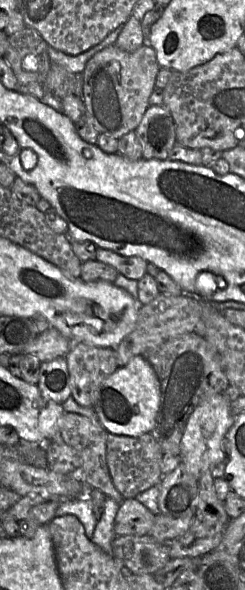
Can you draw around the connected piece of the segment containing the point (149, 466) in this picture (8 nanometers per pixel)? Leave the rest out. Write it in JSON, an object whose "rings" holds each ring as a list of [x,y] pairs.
{"rings":[[[107,434],[106,461],[112,482],[125,499],[136,496],[160,483],[163,475],[161,462],[164,452],[152,434],[138,437]]]}

